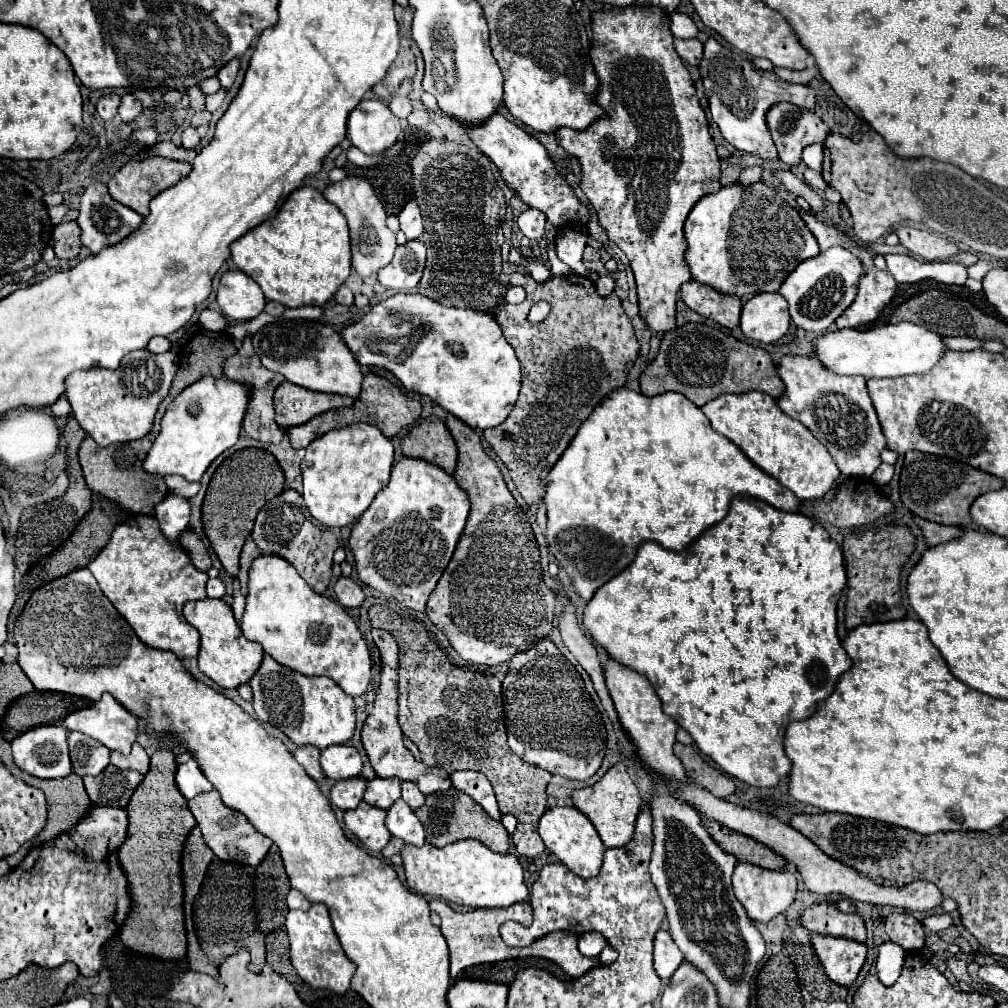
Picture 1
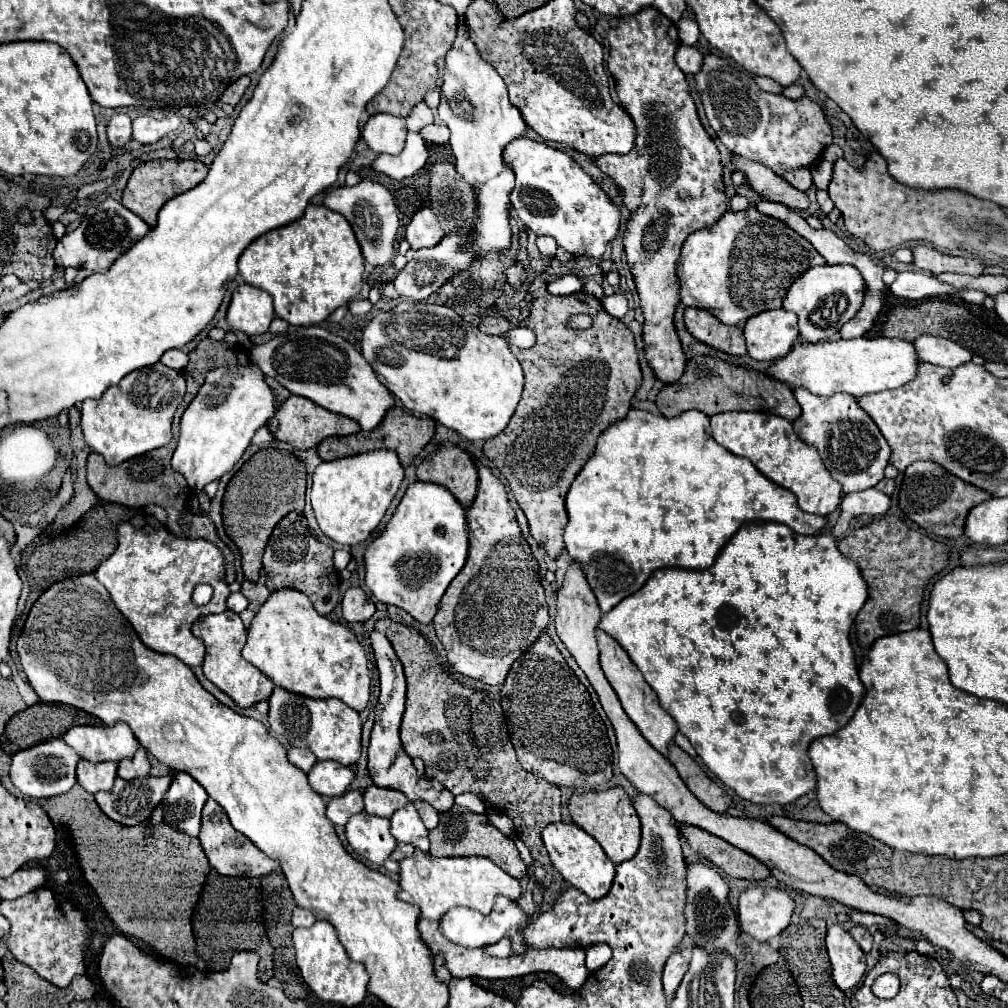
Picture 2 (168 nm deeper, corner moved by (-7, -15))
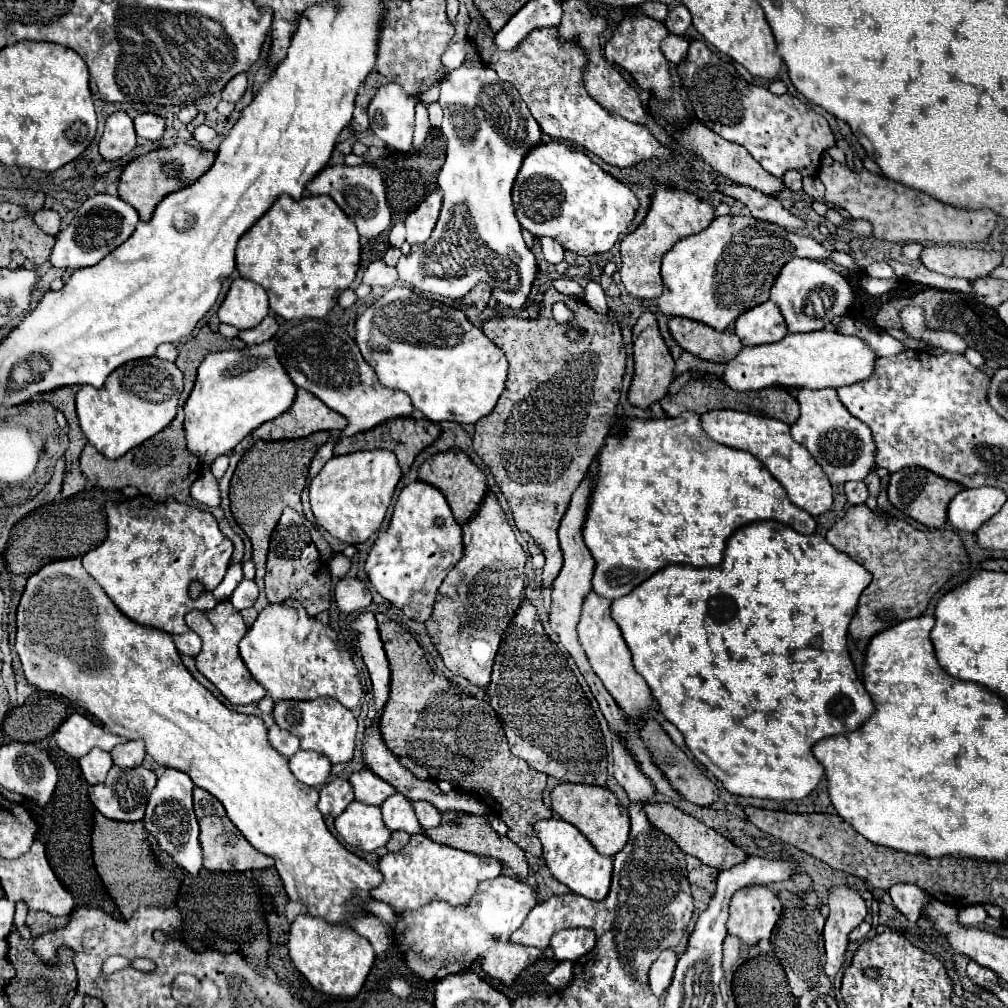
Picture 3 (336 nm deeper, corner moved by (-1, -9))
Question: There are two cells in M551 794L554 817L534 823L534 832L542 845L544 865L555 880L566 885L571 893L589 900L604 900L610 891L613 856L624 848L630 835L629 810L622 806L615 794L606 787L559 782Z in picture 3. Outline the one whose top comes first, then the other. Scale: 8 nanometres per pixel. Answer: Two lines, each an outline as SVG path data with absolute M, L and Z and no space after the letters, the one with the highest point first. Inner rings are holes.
M559 782L551 794L553 815L578 828L602 856L613 857L624 848L630 835L629 810L611 790L591 784Z
M557 816L534 823L534 832L542 845L544 865L555 880L583 898L594 901L606 898L611 886L613 857L602 856L578 828Z

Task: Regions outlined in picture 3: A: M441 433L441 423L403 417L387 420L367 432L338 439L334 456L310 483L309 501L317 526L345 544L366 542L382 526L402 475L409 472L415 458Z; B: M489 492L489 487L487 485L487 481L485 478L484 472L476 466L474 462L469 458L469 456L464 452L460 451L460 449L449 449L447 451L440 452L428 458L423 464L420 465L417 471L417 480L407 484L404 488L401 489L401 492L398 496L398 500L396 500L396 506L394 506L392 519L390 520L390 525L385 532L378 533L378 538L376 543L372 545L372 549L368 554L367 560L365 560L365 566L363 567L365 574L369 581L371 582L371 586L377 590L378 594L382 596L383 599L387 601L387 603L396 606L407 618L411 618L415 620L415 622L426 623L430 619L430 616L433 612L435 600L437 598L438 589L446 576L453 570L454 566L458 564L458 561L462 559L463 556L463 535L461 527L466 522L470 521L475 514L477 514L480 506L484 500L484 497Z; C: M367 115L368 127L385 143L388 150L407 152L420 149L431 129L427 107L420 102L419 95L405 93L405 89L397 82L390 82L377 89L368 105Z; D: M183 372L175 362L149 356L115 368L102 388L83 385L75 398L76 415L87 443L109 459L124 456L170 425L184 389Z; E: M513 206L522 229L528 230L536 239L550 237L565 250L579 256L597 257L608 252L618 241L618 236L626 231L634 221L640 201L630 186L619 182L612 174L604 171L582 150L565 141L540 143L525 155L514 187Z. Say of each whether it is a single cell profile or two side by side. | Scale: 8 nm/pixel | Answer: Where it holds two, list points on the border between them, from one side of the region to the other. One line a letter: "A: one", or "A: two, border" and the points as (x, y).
A: two, border (334, 456), (351, 451), (376, 448), (389, 449), (395, 455), (397, 464), (403, 473)
B: two, border (417, 479), (433, 485), (439, 491), (446, 500), (452, 517), (460, 527)
C: two, border (419, 101), (414, 108), (411, 144), (413, 148)
D: one
E: one

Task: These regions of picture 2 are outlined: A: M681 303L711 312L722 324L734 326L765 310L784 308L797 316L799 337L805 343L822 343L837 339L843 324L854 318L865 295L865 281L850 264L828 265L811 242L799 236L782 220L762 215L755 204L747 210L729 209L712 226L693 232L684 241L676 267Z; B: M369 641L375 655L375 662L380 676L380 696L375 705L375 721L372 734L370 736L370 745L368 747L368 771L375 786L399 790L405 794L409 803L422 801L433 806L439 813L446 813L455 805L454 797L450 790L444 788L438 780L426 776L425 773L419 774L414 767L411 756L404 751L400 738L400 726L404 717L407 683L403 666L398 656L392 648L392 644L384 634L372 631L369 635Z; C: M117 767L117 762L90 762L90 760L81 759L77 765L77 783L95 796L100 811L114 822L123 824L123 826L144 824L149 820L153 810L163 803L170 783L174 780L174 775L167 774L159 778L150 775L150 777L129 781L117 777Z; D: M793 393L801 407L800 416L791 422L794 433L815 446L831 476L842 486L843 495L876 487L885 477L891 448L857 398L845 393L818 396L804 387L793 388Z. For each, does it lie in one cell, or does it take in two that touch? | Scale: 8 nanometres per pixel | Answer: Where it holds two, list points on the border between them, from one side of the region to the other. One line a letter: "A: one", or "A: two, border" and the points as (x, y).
A: two, border (825, 263), (810, 267), (787, 290), (781, 303), (782, 307)
B: one
C: two, border (116, 776), (110, 789), (97, 791), (93, 794)
D: one

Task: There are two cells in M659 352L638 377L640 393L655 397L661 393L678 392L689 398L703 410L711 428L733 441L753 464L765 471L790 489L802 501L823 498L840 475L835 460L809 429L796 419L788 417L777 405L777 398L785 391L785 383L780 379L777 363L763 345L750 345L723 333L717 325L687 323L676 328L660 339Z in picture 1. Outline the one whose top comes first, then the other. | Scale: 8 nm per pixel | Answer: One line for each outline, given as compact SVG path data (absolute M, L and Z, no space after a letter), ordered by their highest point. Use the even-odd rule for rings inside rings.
M687 323L660 339L659 352L638 377L640 393L655 397L661 393L678 392L701 408L719 395L762 391L777 400L785 391L777 363L763 345L750 345L723 333L717 325Z
M762 391L723 394L708 401L700 409L709 419L711 428L733 441L753 464L790 489L802 501L823 498L840 475L835 460L809 429L788 417L776 399Z

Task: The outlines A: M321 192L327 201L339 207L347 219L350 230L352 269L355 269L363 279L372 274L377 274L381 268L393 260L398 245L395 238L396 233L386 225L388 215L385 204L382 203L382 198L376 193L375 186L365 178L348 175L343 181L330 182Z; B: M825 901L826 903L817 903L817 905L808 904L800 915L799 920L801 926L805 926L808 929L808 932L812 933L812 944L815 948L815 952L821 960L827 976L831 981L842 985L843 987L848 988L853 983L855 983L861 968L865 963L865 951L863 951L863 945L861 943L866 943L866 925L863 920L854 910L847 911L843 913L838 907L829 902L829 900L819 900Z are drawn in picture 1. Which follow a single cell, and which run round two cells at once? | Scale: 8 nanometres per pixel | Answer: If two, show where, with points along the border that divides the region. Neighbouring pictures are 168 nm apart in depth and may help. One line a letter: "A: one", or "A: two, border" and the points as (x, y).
A: one
B: two, border (812, 934), (825, 932), (834, 936), (850, 938), (860, 943)

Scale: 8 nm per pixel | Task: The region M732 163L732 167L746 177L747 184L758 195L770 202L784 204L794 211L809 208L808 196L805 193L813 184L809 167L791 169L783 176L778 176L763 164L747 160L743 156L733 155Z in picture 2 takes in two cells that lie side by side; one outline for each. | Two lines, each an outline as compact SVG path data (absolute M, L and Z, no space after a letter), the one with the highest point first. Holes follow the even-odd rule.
M737 155L732 156L732 163L732 167L746 177L747 184L758 195L770 202L784 204L784 206L792 208L794 211L804 211L809 208L809 200L805 192L797 190L783 176L774 174L763 164Z
M801 167L798 169L791 169L783 174L783 178L792 184L797 190L806 192L812 186L813 179L809 167Z

